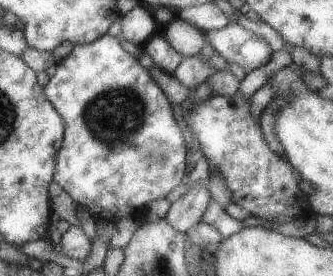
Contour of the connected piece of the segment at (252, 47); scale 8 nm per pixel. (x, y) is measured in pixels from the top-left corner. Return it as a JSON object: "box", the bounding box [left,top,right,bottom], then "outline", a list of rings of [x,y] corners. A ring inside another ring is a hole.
{"box":[205,23,275,73],"outline":[[[237,23],[205,34],[206,40],[215,47],[215,51],[223,59],[237,63],[248,73],[269,62],[275,51],[265,38],[257,36]]]}

